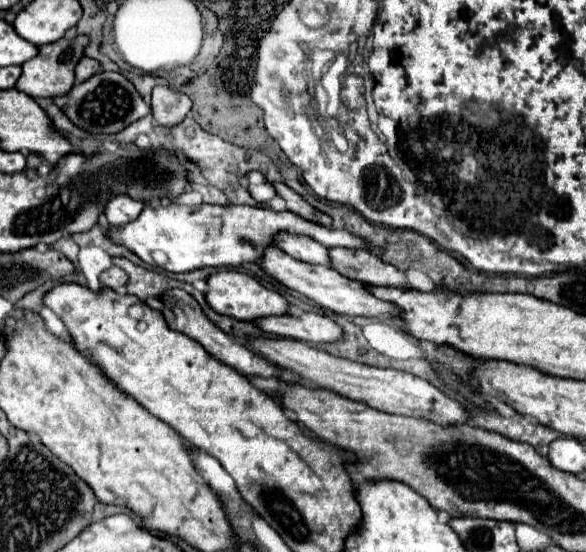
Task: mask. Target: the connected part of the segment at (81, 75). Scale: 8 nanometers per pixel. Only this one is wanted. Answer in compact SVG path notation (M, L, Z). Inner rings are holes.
M85 56L75 68L75 78L77 78L77 82L83 82L83 80L87 80L89 76L93 76L97 72L101 72L101 62L95 60L95 58Z

